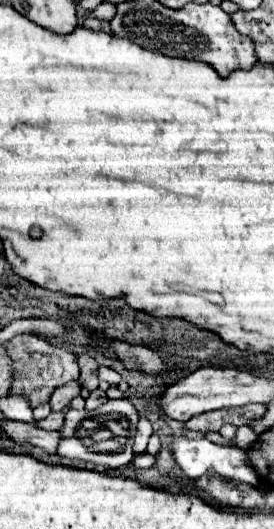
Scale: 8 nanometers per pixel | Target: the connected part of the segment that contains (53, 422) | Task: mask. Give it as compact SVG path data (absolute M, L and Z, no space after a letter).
M60 411L60 413L50 413L48 417L44 417L44 419L38 419L38 421L34 421L38 427L42 427L42 429L54 429L54 431L58 431L62 425L64 425L64 413Z

